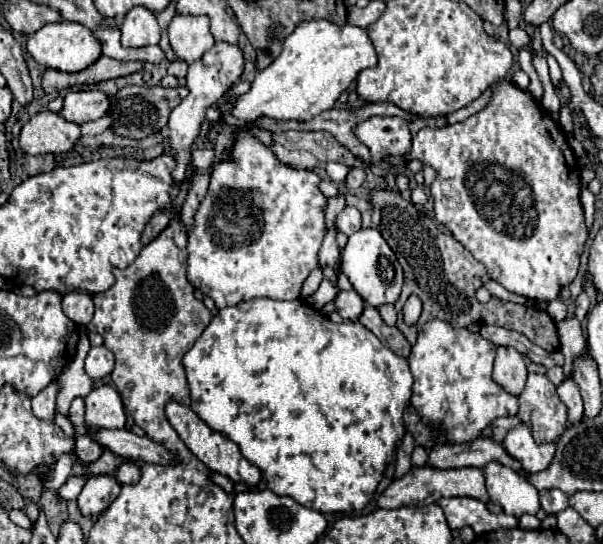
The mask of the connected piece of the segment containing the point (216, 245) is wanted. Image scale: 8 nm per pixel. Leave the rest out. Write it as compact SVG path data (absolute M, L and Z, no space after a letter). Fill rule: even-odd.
M249 130L237 132L235 134L235 142L229 150L229 160L219 160L215 162L213 170L211 170L211 182L209 182L209 192L205 194L205 198L199 204L199 210L195 214L195 222L193 228L189 232L189 244L187 244L187 252L189 252L189 260L187 260L187 278L193 284L193 288L201 290L205 296L209 296L217 308L225 308L225 306L233 306L245 300L253 300L253 298L273 298L273 300L297 300L301 296L301 286L303 282L309 278L309 274L319 268L319 250L321 250L321 242L325 236L325 204L327 198L321 194L319 184L321 178L313 172L313 170L299 170L293 166L283 164L271 146L263 144L259 138L255 138Z

